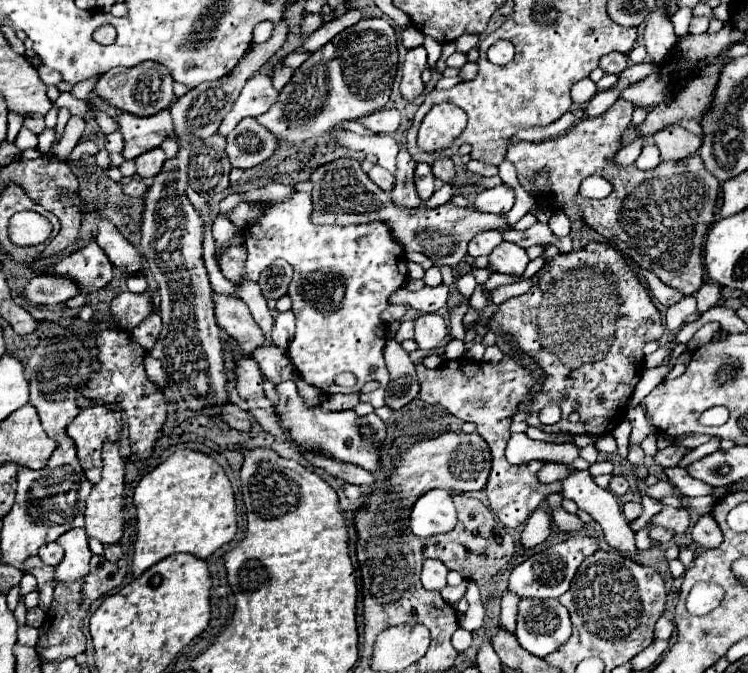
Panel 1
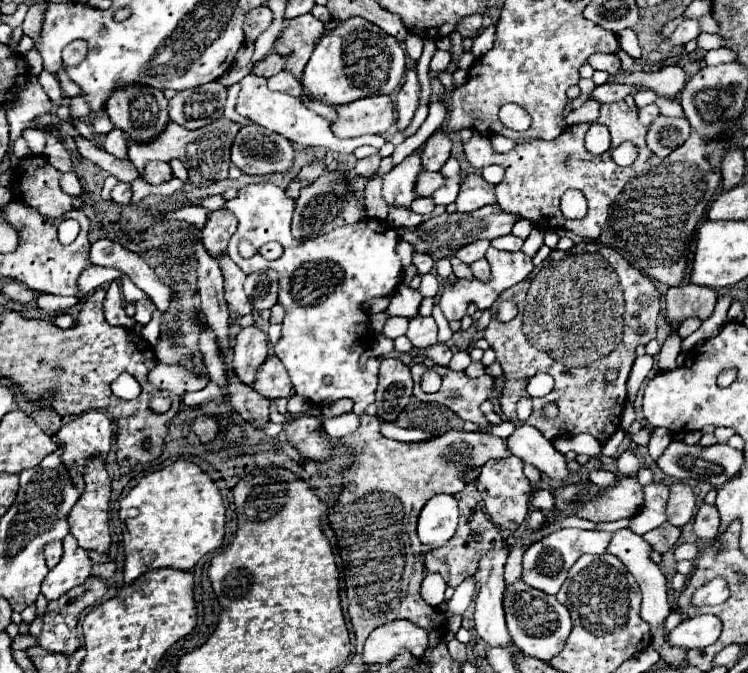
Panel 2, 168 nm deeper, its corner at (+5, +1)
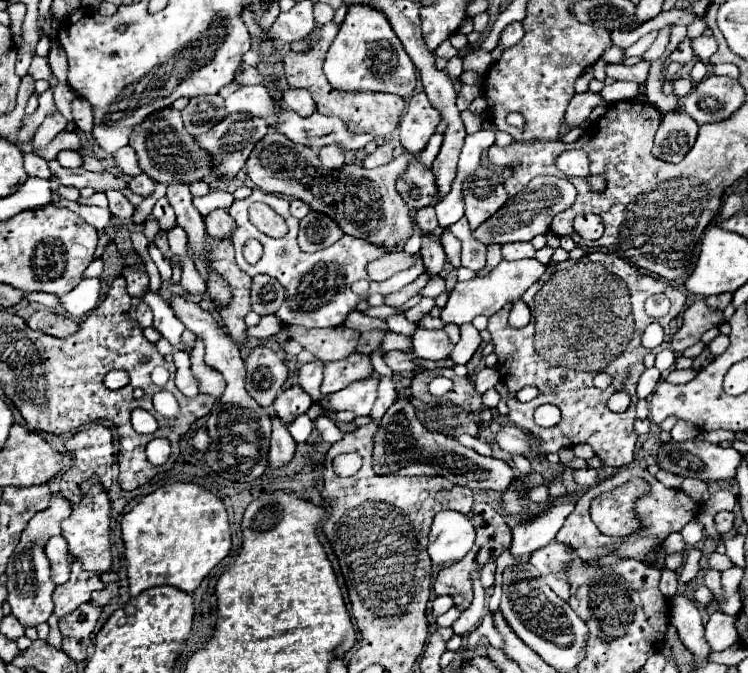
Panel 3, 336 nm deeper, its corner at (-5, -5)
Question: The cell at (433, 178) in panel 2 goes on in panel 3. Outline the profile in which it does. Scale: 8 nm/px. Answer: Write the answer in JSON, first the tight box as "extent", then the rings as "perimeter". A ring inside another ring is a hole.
{"extent":[396,161,436,209],"perimeter":[[[412,161],[396,181],[396,191],[410,209],[422,209],[436,199],[436,179],[420,161]]]}

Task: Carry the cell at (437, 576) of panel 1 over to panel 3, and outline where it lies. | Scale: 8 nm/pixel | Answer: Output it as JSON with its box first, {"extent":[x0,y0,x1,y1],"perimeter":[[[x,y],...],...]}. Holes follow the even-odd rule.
{"extent":[432,595,454,617],"perimeter":[[[444,595],[444,597],[436,597],[434,603],[432,603],[432,615],[434,615],[434,617],[444,615],[452,605],[454,605],[454,603],[452,603],[452,597],[448,597],[448,595]]]}

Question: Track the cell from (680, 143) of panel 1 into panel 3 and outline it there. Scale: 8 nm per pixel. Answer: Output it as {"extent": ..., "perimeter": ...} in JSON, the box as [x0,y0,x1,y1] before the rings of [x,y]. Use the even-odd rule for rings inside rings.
{"extent":[652,111,698,163],"perimeter":[[[684,111],[664,113],[660,129],[656,133],[652,155],[668,163],[680,163],[692,149],[696,135],[698,125]]]}

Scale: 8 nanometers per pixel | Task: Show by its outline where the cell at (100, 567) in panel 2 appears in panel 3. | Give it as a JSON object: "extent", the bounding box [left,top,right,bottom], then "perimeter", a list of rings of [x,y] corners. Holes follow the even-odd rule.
{"extent":[92,583,118,607],"perimeter":[[[110,583],[108,587],[104,587],[102,591],[96,591],[96,593],[92,593],[92,603],[94,605],[98,605],[98,607],[104,607],[114,595],[118,593],[118,583]]]}

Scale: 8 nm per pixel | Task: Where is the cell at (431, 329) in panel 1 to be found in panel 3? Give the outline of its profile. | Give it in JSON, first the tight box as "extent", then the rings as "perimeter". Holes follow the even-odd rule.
{"extent":[412,327,454,361],"perimeter":[[[422,327],[414,333],[412,345],[414,345],[414,353],[420,359],[432,359],[432,361],[446,359],[454,347],[444,329],[430,331],[430,329],[422,329]]]}

